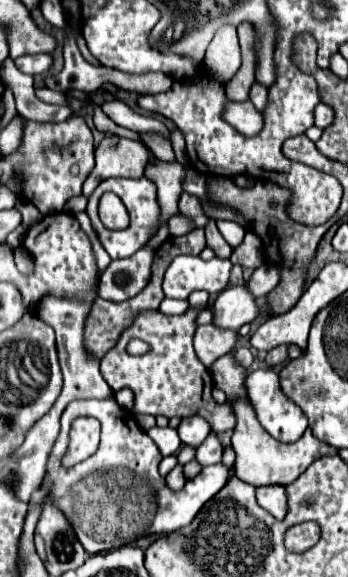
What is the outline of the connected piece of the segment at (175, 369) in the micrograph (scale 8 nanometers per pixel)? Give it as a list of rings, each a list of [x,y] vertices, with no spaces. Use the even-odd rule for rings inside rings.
[[[189,309],[183,315],[177,317],[169,317],[163,315],[161,311],[143,311],[141,315],[137,315],[137,319],[133,321],[133,325],[129,329],[123,331],[123,335],[119,337],[117,345],[105,353],[105,357],[101,359],[101,375],[107,381],[107,385],[113,391],[119,391],[123,387],[129,387],[135,393],[135,405],[133,405],[133,413],[149,413],[149,415],[165,415],[165,417],[193,417],[193,415],[201,415],[209,421],[211,429],[215,433],[223,433],[235,427],[235,415],[229,403],[217,405],[211,397],[211,389],[213,389],[213,381],[209,375],[209,369],[197,359],[195,351],[193,351],[193,333],[197,329],[195,325],[195,317],[197,317],[199,309]],[[131,339],[143,339],[151,345],[151,351],[145,355],[129,355],[127,353],[127,343]]]

